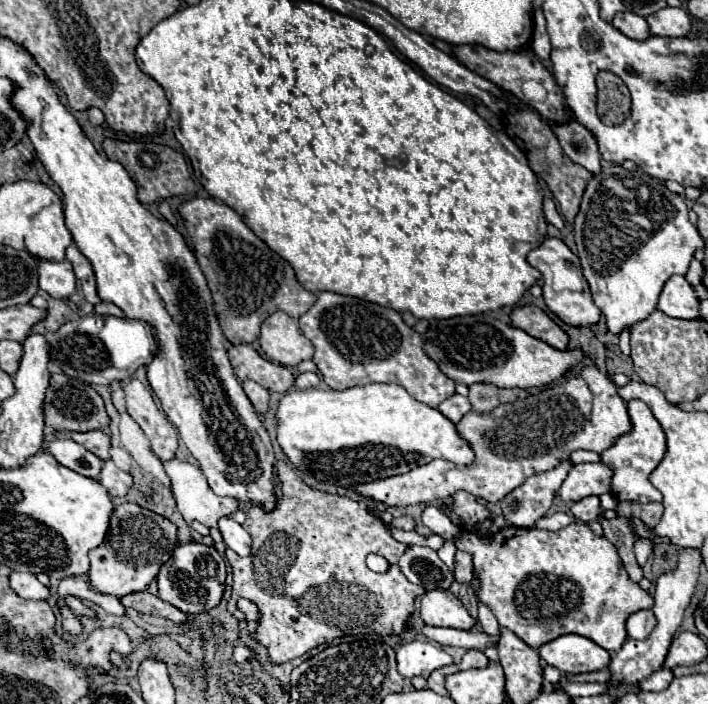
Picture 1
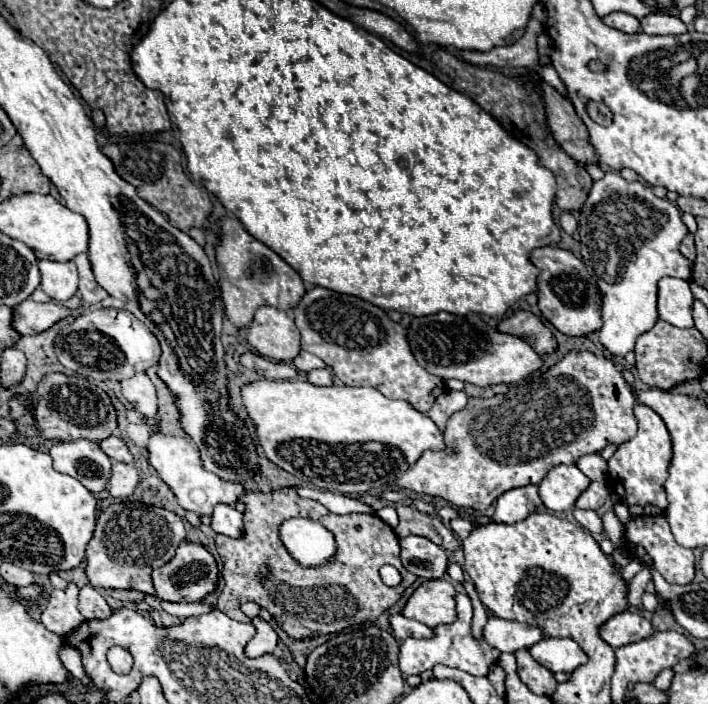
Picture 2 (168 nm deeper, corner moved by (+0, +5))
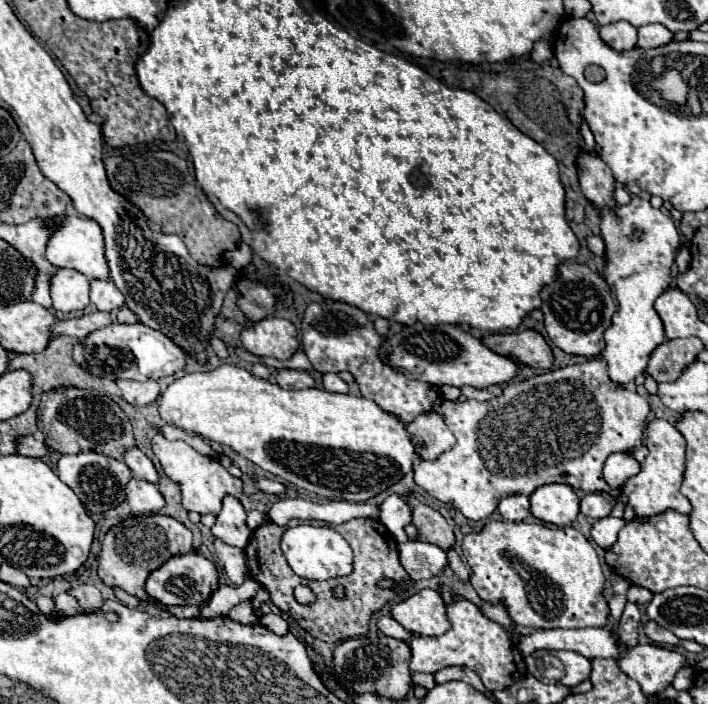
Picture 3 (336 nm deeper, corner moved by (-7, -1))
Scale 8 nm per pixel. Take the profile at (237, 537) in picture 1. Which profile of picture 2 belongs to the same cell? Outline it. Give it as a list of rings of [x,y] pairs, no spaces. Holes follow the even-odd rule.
[[[217,505],[215,511],[213,511],[213,523],[211,523],[211,529],[215,533],[221,533],[221,535],[227,535],[227,537],[241,537],[243,535],[243,515],[231,507],[231,505]]]

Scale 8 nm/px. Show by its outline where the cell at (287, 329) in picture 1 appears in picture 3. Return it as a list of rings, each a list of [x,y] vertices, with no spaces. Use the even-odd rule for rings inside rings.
[[[266,317],[240,333],[242,347],[258,357],[274,357],[274,359],[288,359],[298,349],[296,327],[278,317]]]

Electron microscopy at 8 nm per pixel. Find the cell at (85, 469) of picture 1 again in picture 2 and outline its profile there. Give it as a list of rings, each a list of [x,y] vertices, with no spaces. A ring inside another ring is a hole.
[[[87,439],[67,443],[55,441],[49,455],[53,457],[53,467],[57,471],[79,479],[89,491],[99,493],[107,487],[111,459],[99,449],[97,443]]]

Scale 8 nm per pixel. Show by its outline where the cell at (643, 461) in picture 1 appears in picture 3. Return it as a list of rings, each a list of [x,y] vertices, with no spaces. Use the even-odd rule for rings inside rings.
[[[654,419],[646,427],[646,447],[648,447],[648,457],[642,461],[642,471],[634,477],[630,477],[622,491],[628,495],[628,503],[634,509],[638,517],[650,517],[658,515],[666,509],[676,509],[680,513],[690,513],[692,505],[690,501],[680,493],[680,485],[684,479],[684,451],[686,451],[686,441],[682,433],[670,425],[664,419]]]

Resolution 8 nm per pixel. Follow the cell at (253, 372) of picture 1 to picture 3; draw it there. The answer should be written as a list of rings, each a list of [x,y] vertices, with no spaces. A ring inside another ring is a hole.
[[[282,369],[276,375],[276,383],[286,389],[306,389],[314,387],[314,379],[308,371],[296,371],[296,369]]]

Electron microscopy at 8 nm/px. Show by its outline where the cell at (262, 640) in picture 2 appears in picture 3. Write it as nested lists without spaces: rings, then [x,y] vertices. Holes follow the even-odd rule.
[[[268,613],[268,615],[260,617],[260,623],[262,623],[264,627],[268,627],[270,631],[278,633],[278,635],[284,635],[284,633],[288,631],[288,623],[286,623],[286,619],[284,619],[282,615],[276,615],[276,613]]]

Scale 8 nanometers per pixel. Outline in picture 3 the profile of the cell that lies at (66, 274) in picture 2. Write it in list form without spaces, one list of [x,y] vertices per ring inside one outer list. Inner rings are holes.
[[[56,269],[50,281],[50,293],[54,301],[54,309],[62,313],[74,313],[82,311],[90,305],[88,291],[90,281],[86,275],[74,271],[74,269]]]

